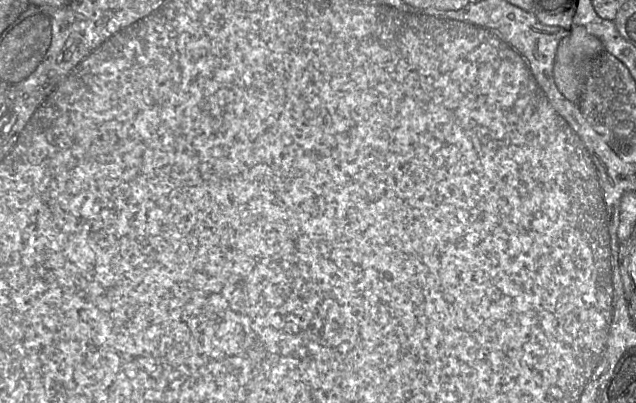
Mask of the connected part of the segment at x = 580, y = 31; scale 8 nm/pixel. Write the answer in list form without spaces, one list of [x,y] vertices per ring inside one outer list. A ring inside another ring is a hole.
[[[583,25],[568,27],[554,61],[554,80],[562,95],[578,104],[584,83],[584,62],[605,51],[599,38]]]

